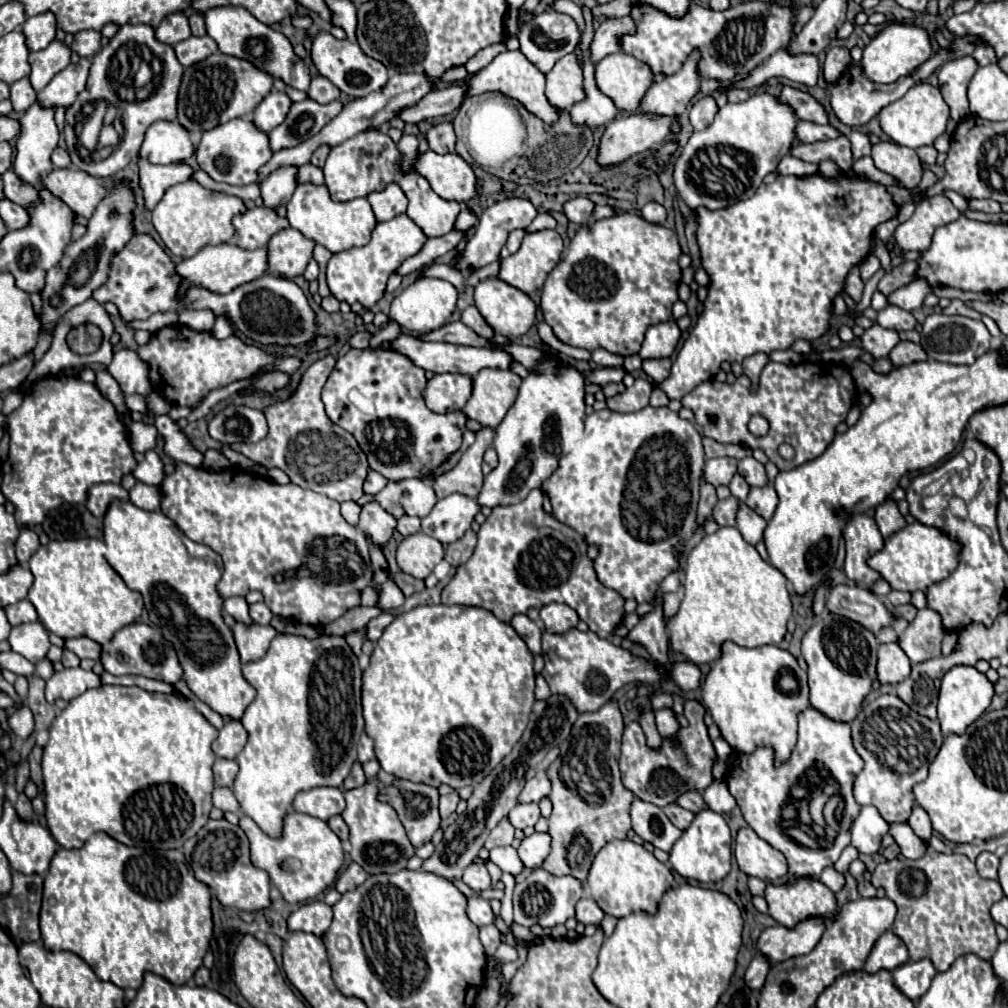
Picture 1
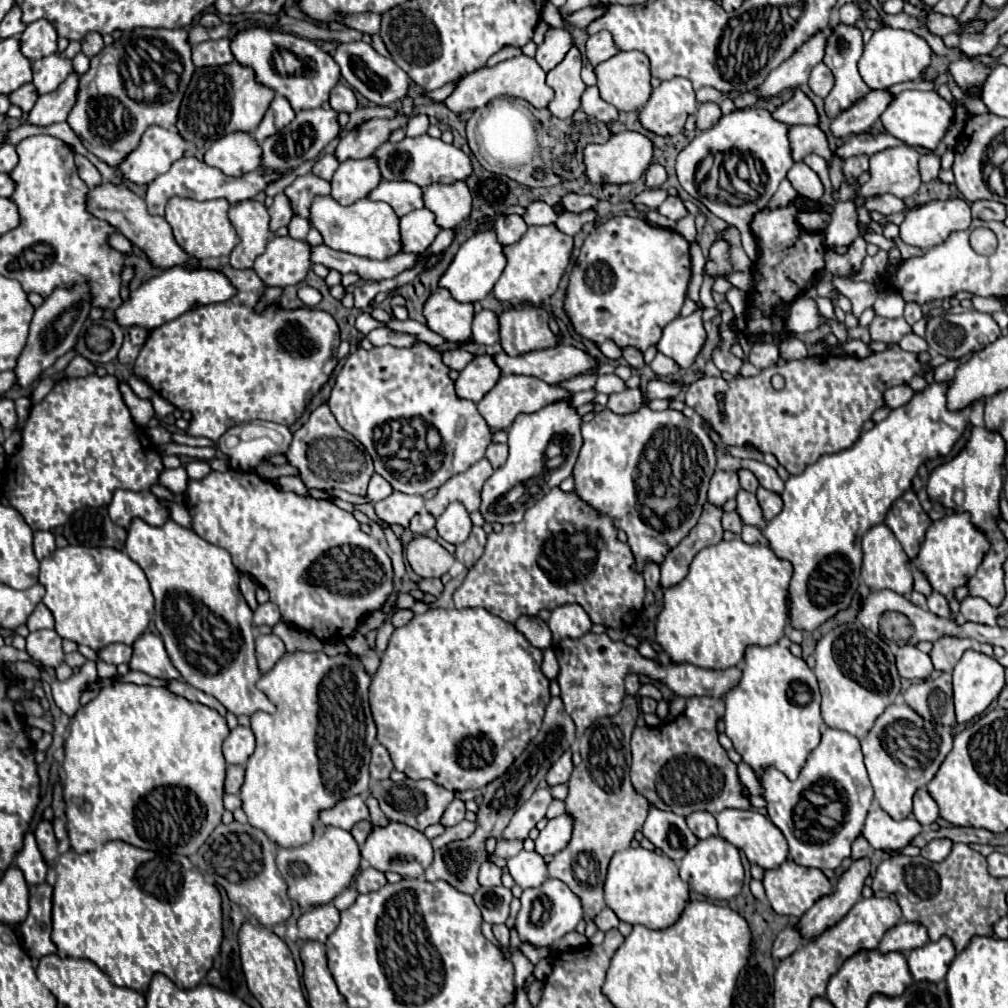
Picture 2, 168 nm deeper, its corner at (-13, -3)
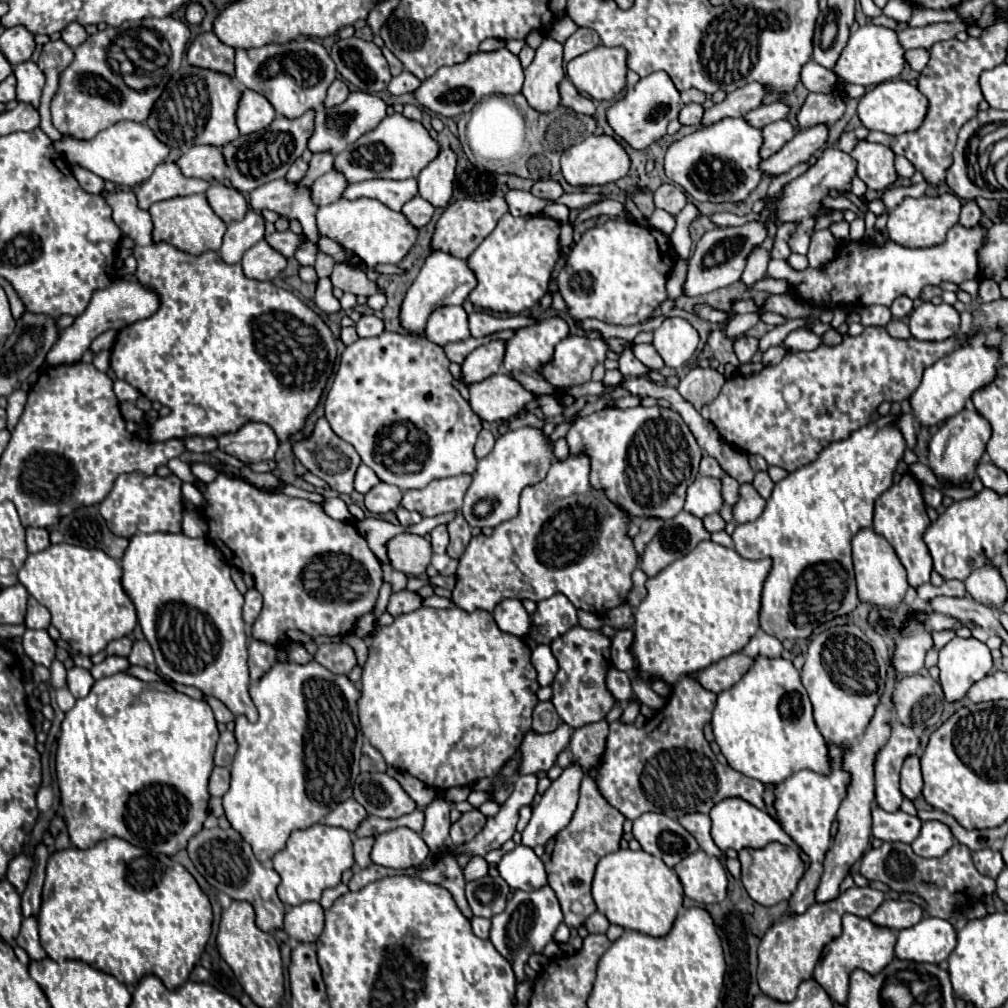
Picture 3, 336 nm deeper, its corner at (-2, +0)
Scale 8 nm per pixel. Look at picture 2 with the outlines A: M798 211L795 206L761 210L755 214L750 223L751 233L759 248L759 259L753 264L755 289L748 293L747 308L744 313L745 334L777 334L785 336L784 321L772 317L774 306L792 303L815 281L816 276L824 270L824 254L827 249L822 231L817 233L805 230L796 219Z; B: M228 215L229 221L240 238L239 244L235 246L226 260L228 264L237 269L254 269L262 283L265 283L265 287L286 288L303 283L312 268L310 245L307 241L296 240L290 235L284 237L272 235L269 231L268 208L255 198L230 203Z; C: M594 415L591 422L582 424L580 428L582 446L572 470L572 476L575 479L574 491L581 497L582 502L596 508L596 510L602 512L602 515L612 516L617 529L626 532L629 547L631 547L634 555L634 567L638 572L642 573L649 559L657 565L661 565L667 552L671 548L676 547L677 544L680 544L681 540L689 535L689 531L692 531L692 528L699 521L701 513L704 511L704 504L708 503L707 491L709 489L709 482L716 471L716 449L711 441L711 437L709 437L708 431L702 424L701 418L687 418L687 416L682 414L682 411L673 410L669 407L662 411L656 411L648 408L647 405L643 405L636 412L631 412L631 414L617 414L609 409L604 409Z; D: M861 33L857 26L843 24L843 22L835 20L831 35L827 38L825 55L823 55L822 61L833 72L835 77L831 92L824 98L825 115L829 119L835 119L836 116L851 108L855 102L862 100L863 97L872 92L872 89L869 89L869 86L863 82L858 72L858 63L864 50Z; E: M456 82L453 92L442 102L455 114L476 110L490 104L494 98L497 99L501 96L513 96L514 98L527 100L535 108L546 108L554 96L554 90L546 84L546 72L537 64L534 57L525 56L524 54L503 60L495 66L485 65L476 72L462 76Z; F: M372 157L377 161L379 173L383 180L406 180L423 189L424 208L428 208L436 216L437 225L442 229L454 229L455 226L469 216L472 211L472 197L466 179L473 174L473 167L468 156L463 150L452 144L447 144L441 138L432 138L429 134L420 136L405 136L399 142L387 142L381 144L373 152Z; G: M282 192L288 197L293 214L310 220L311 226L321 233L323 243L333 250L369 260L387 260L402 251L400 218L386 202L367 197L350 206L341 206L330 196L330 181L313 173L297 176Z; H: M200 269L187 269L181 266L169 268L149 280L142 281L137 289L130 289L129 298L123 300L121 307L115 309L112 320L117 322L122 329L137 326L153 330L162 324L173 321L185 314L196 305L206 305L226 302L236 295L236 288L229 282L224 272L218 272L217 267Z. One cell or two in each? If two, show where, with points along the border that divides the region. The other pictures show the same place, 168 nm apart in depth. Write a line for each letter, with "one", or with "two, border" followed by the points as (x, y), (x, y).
A: one
B: two, border (272, 235), (267, 241), (264, 250), (254, 260), (252, 268)
C: one
D: one
E: one
F: two, border (465, 181), (458, 179), (450, 183), (430, 183), (423, 189)
G: two, border (329, 195), (317, 195), (312, 200), (309, 209), (310, 219)
H: one

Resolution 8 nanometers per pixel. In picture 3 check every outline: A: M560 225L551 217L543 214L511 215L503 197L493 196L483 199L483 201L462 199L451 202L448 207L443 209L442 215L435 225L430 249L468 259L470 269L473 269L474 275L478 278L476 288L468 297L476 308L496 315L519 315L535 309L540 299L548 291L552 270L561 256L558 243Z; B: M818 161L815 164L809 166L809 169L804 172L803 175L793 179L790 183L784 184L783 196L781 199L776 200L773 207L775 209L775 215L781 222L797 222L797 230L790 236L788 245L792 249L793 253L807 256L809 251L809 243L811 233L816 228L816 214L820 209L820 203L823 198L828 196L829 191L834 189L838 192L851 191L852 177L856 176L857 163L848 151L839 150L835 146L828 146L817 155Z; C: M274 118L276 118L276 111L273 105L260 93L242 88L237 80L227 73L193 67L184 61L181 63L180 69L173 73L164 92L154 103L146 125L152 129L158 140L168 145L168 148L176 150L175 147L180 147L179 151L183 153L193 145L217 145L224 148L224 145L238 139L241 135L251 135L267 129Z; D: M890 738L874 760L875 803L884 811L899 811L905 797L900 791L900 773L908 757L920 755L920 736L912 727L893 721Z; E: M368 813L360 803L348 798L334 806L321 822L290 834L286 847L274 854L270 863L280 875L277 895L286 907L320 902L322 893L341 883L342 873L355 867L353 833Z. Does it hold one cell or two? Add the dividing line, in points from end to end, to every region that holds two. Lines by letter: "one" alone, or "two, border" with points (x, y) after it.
A: two, border (508, 212), (487, 235), (466, 257)
B: one
C: two, border (243, 88), (235, 112), (235, 122), (241, 134)
D: one
E: two, border (321, 821), (332, 826), (345, 828), (351, 834)

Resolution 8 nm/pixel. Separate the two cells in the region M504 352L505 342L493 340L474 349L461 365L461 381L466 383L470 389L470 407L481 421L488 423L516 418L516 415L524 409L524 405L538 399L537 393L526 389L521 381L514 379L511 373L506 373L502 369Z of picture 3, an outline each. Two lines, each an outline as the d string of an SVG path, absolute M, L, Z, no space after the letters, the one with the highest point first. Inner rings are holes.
M495 341L481 345L468 354L461 365L461 381L466 385L479 383L503 371L503 353L505 352L505 342Z
M504 370L484 381L472 383L469 389L472 411L481 421L488 423L516 418L524 405L538 399L537 393L526 389L521 381Z

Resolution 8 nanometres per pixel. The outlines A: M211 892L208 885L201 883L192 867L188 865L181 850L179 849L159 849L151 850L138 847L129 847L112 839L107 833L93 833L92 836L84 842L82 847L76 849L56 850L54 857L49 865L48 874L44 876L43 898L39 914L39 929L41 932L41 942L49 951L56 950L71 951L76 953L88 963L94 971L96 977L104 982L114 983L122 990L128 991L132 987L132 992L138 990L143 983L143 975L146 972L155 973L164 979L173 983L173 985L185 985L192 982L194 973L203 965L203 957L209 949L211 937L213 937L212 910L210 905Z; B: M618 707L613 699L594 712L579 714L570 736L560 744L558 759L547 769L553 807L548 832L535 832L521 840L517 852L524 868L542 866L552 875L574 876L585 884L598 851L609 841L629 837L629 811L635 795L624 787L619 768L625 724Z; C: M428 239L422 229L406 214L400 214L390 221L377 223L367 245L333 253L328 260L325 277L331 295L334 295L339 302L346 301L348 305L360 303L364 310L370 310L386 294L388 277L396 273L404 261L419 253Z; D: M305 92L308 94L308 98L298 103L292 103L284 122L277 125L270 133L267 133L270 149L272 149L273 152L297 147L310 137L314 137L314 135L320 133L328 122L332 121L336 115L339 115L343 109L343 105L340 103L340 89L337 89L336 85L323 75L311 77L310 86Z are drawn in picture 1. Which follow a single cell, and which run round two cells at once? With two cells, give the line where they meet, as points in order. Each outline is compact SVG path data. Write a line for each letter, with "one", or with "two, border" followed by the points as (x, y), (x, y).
A: one
B: two, border (547, 832), (550, 837), (550, 850), (542, 865)
C: one
D: two, border (308, 98), (313, 98), (321, 103), (339, 99)

